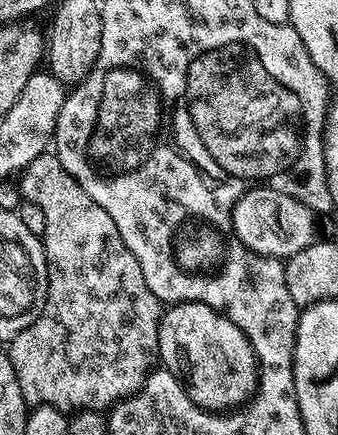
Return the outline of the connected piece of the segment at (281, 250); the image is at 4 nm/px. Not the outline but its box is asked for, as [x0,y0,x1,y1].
[231,188,315,259]

